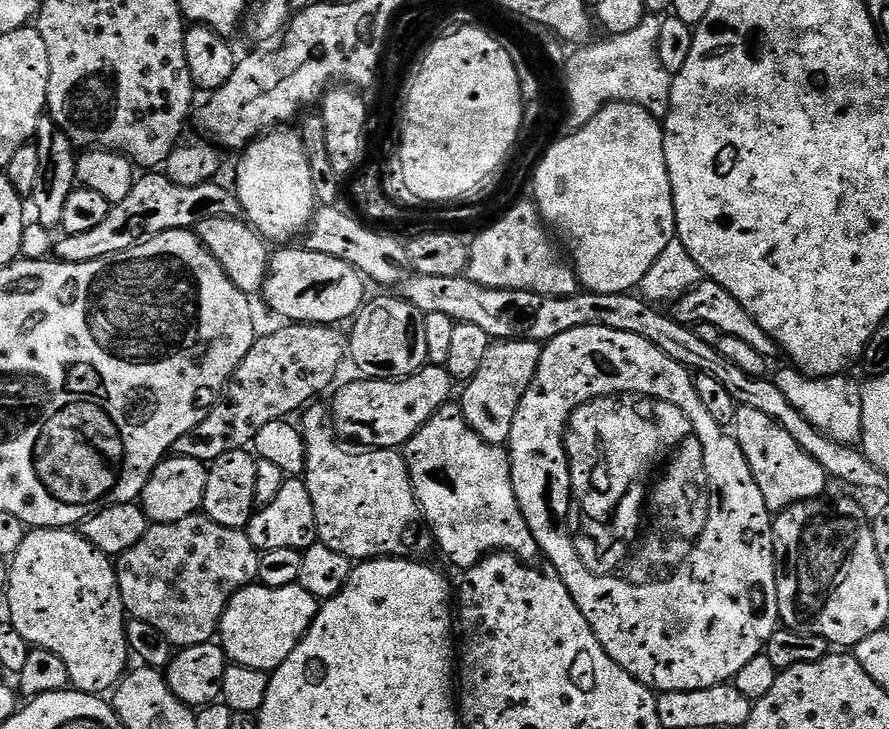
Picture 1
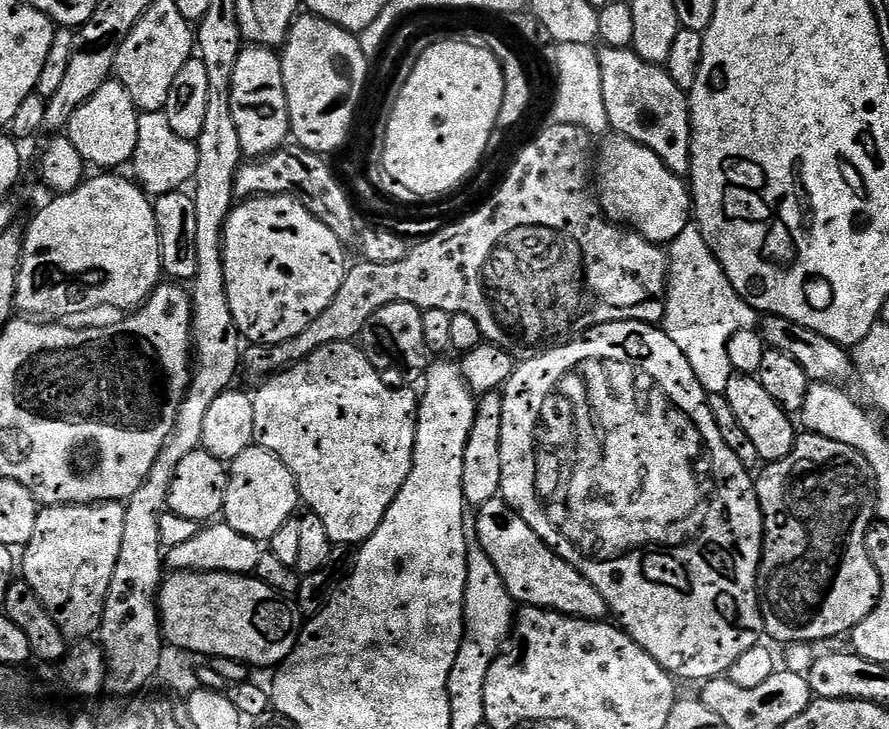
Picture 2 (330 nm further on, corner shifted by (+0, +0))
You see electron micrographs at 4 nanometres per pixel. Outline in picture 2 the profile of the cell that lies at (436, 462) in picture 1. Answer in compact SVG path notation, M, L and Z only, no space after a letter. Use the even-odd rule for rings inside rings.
M499 498L479 505L476 516L476 536L478 546L494 562L506 590L510 590L517 605L530 608L549 608L564 616L579 620L604 620L609 615L608 603L590 582L574 566L570 566L552 548L547 548L522 522L522 518L510 505Z

